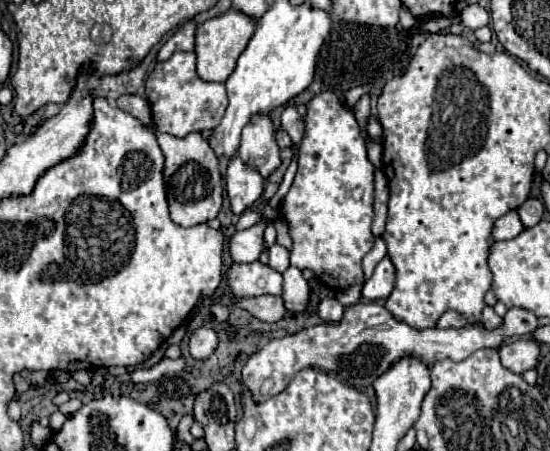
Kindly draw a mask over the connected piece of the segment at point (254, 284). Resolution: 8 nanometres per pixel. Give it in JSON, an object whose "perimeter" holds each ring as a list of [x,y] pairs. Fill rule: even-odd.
{"perimeter":[[[260,262],[254,264],[232,264],[226,278],[230,278],[228,286],[236,298],[254,298],[262,294],[282,294],[282,274],[274,272],[270,266],[264,266]]]}

